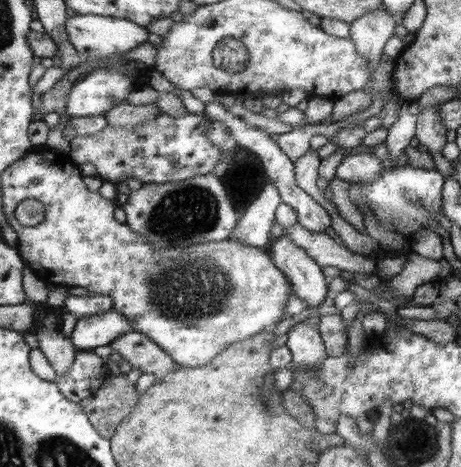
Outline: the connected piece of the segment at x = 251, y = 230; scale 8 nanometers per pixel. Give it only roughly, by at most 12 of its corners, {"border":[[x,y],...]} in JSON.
{"border":[[265,179],[244,209],[231,238],[268,247],[277,187]]}

